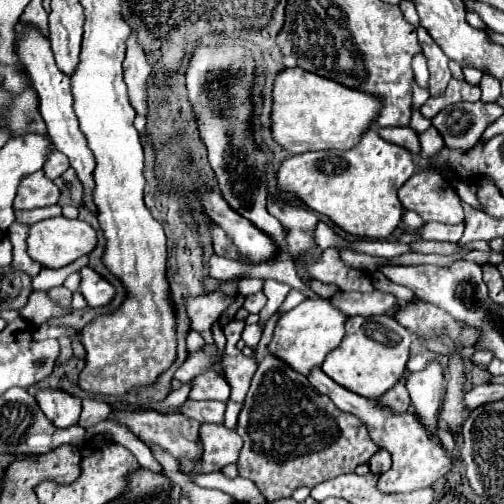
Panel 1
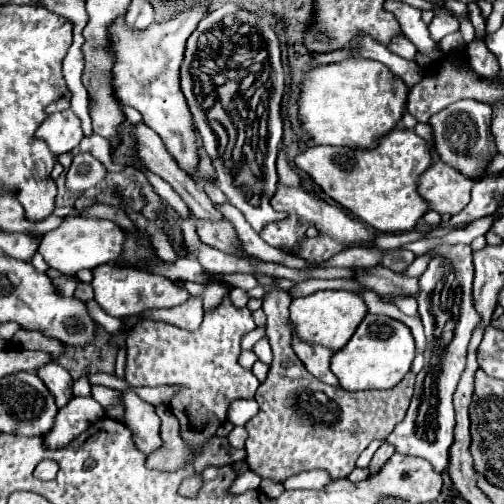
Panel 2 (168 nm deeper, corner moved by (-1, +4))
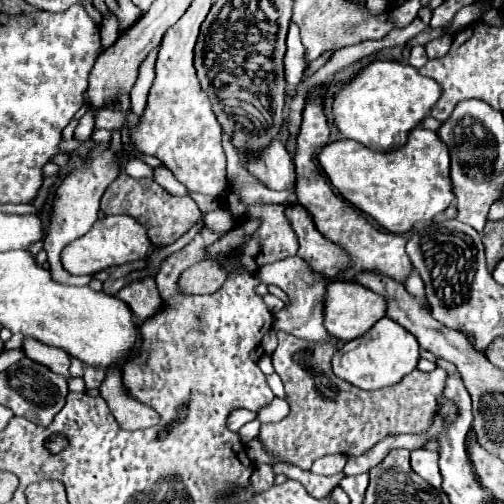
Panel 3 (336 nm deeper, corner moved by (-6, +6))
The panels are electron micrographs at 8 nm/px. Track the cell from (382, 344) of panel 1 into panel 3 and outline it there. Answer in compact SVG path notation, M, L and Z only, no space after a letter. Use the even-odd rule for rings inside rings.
M383 317L365 335L343 343L341 349L333 355L331 363L335 375L343 381L365 391L377 391L383 387L397 385L407 373L417 367L419 357L419 343L415 341L415 335L407 333L407 329L403 329L389 317Z

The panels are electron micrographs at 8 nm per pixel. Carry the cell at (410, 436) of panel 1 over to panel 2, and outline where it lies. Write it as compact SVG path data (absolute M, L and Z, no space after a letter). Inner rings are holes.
M290 323L290 329L292 329L292 349L296 351L296 355L300 357L300 361L306 365L306 369L318 377L324 383L328 385L334 385L334 387L340 387L338 379L332 375L328 363L330 363L330 357L334 355L330 349L326 347L318 347L318 345L308 345L306 341L298 339L298 335L294 335L294 323Z

